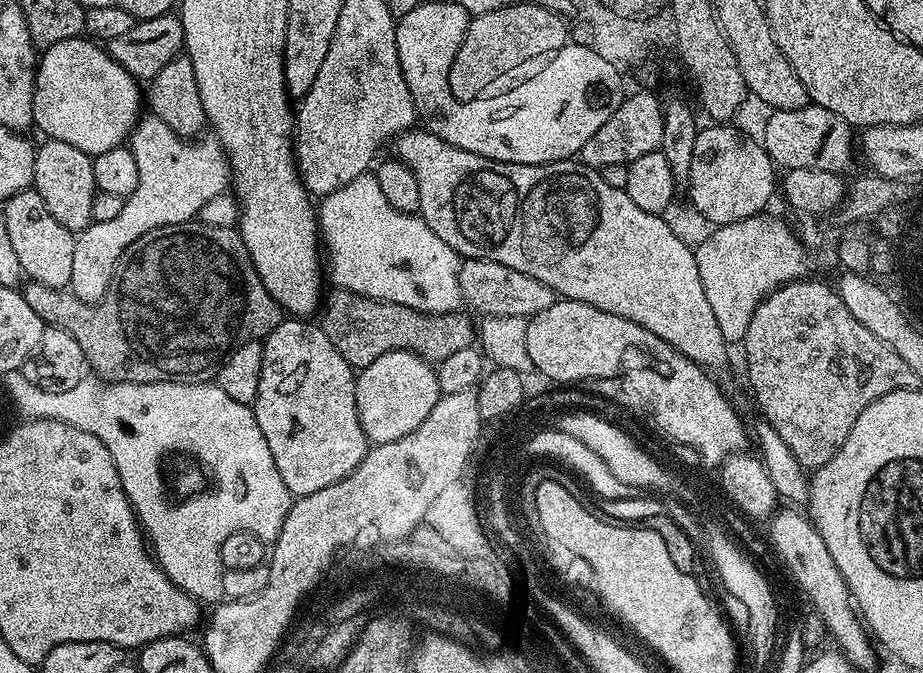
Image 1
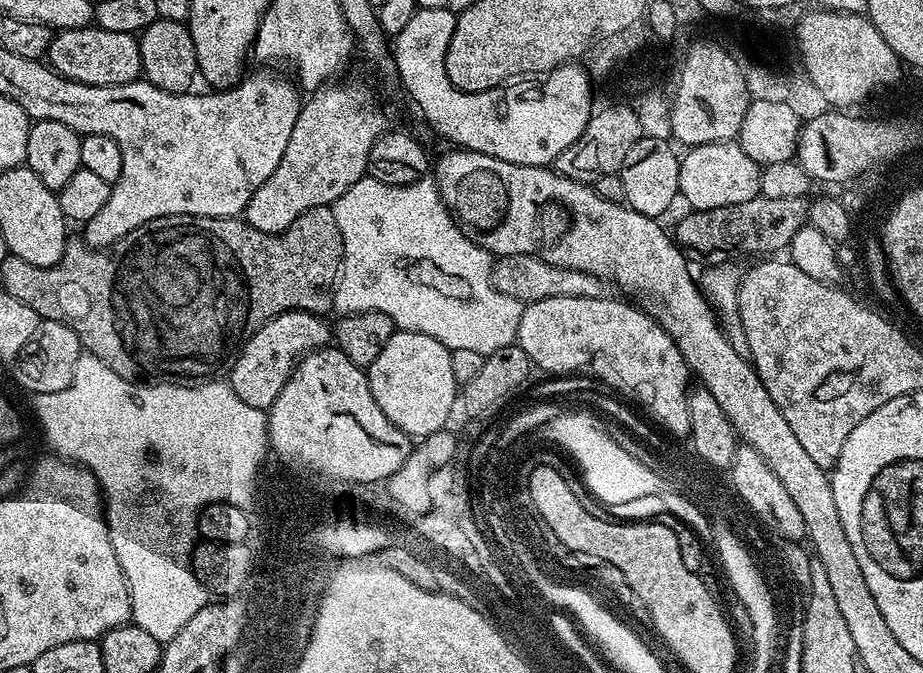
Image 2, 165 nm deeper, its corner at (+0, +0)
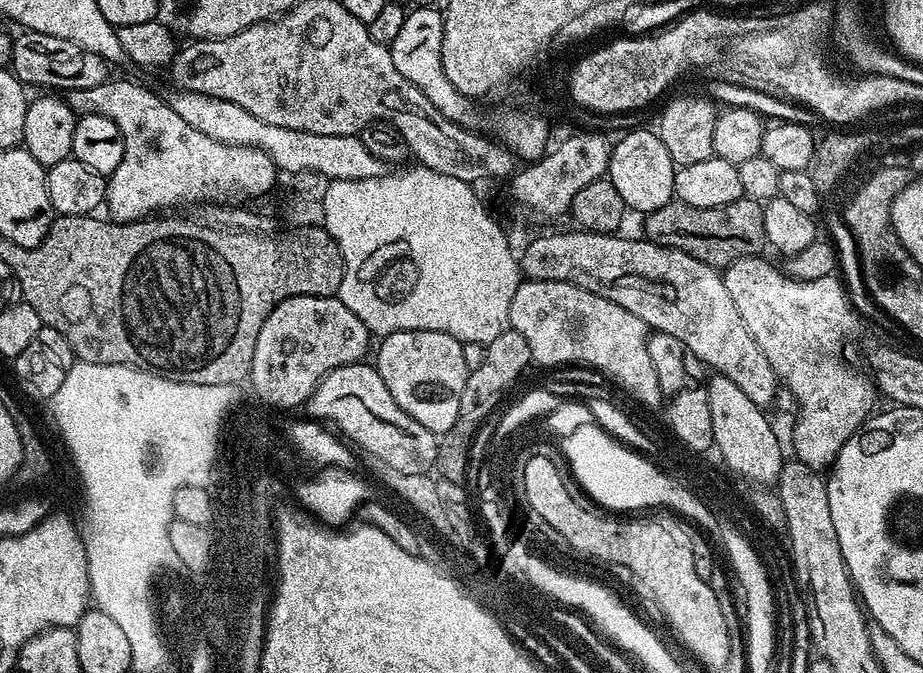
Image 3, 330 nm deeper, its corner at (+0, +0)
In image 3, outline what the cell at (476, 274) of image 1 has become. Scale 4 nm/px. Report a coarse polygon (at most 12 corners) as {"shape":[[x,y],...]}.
{"shape":[[625,234],[534,237],[570,282],[674,334],[771,409],[774,366],[717,269]]}

